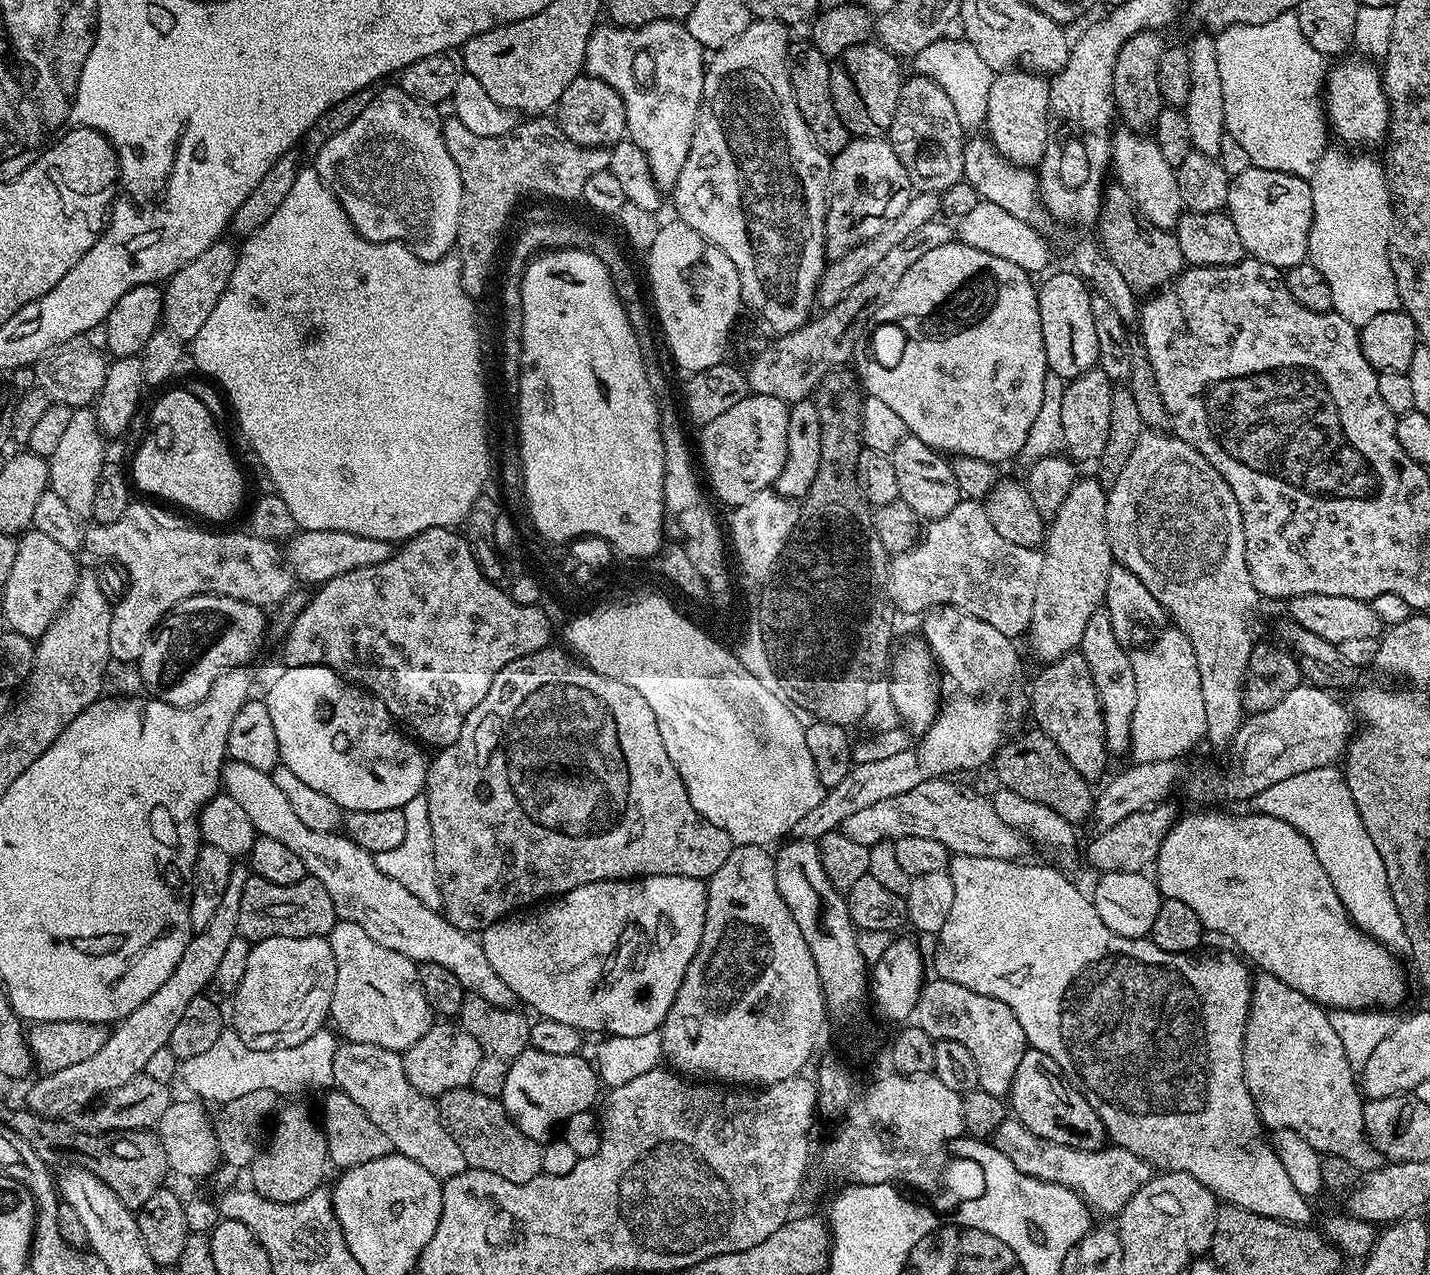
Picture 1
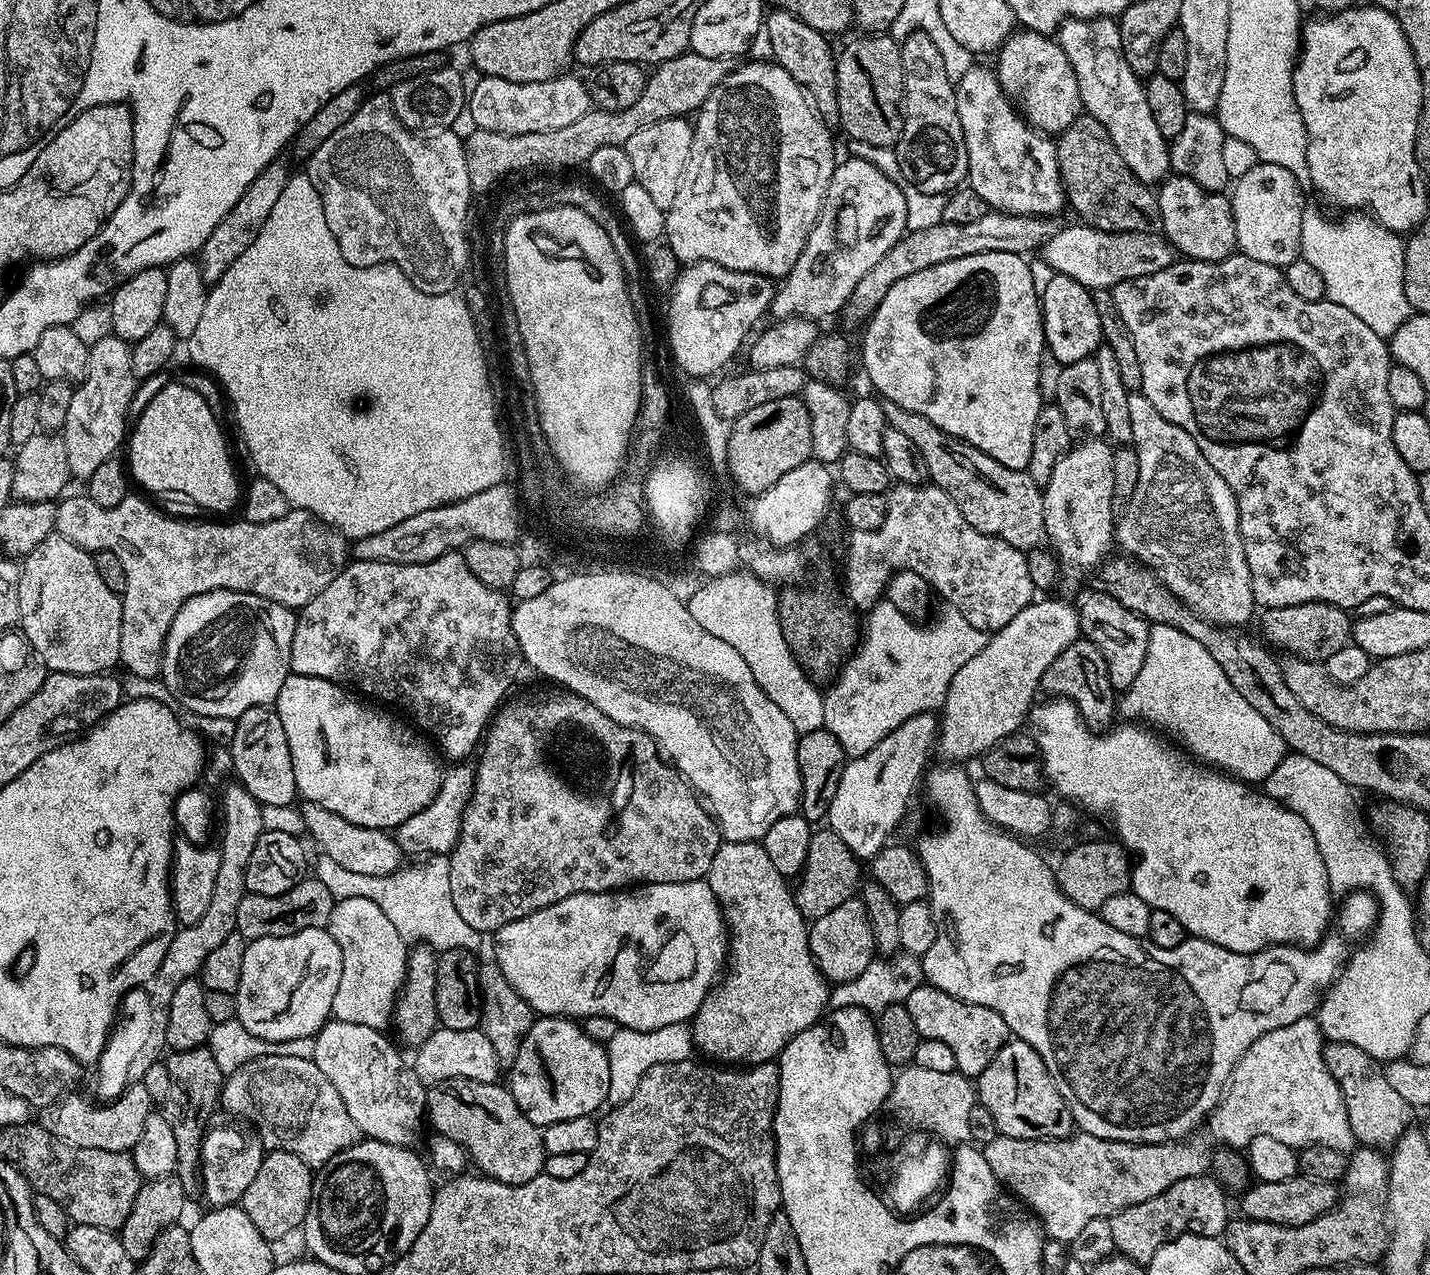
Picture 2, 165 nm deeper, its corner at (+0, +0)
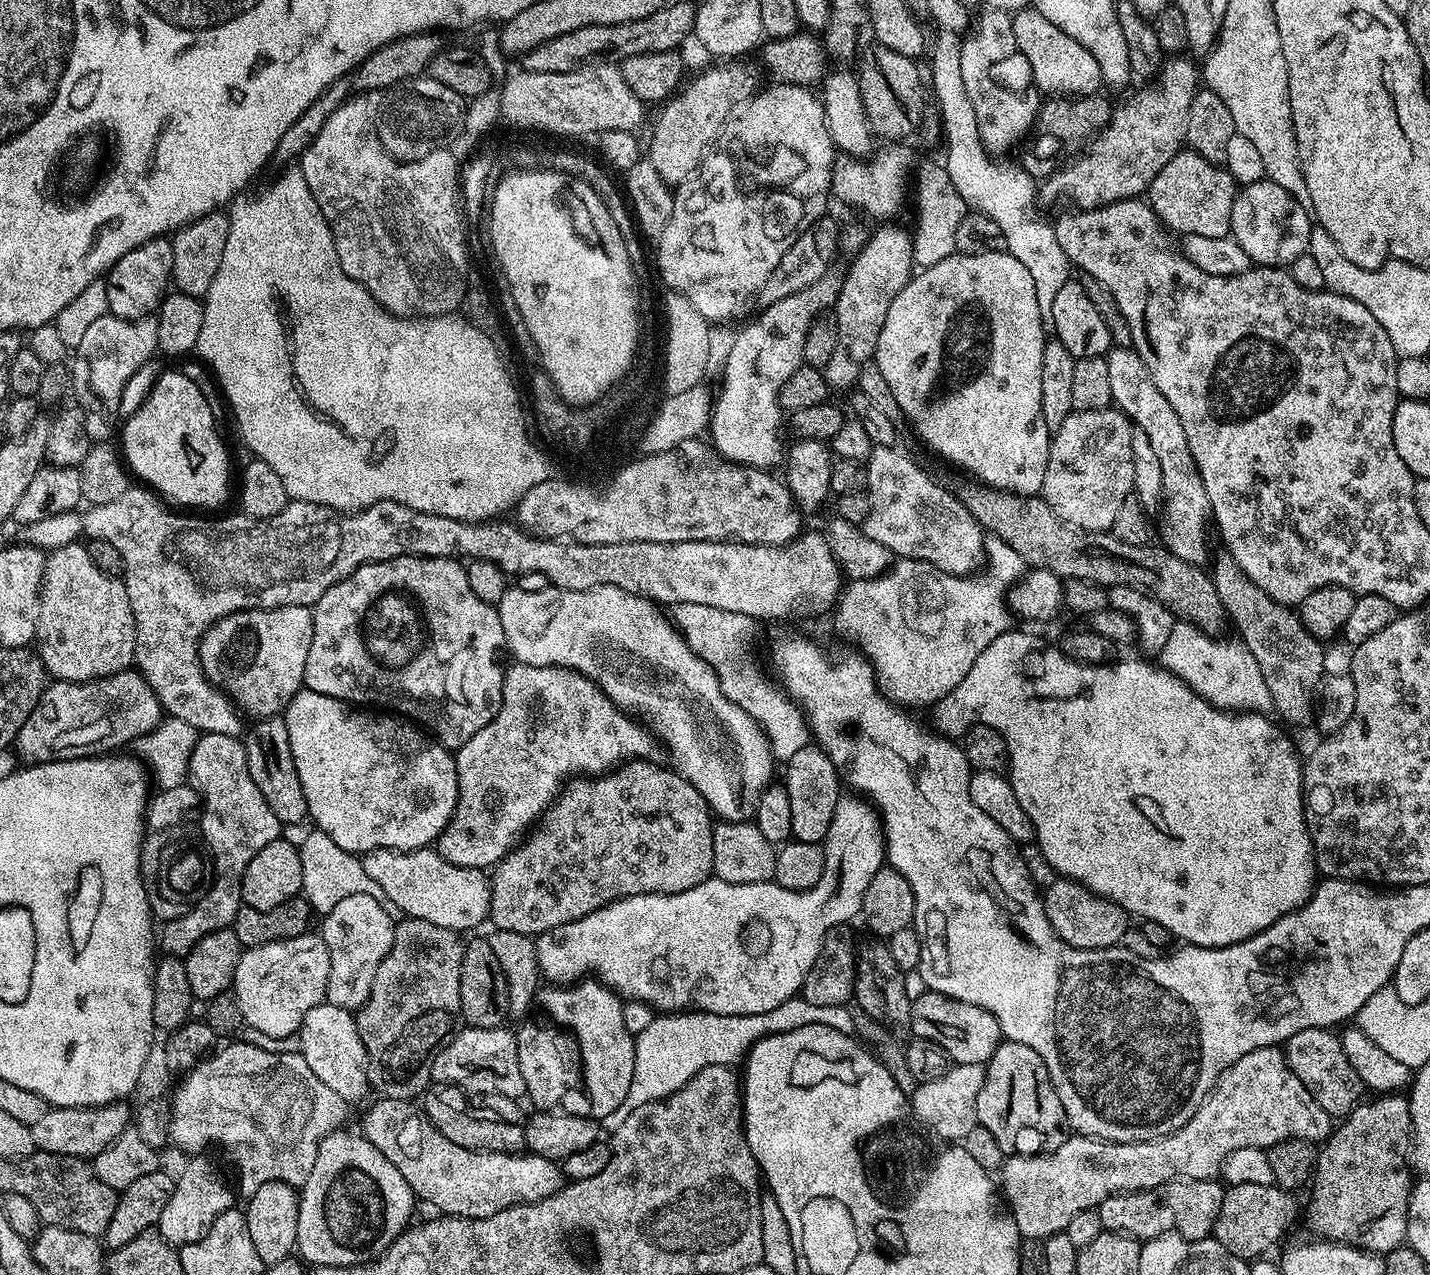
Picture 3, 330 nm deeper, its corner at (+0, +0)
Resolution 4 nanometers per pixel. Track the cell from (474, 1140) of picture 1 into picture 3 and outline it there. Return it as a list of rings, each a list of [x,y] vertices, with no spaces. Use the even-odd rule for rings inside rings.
[[[433,1083],[428,1091],[422,1097],[423,1115],[428,1117],[435,1128],[442,1135],[450,1138],[450,1142],[454,1142],[463,1148],[472,1148],[476,1152],[515,1152],[519,1153],[525,1147],[524,1143],[524,1125],[526,1123],[526,1112],[523,1112],[517,1101],[506,1098],[505,1096],[497,1096],[494,1092],[481,1091],[480,1096],[467,1096],[463,1087],[455,1084],[437,1084]]]

